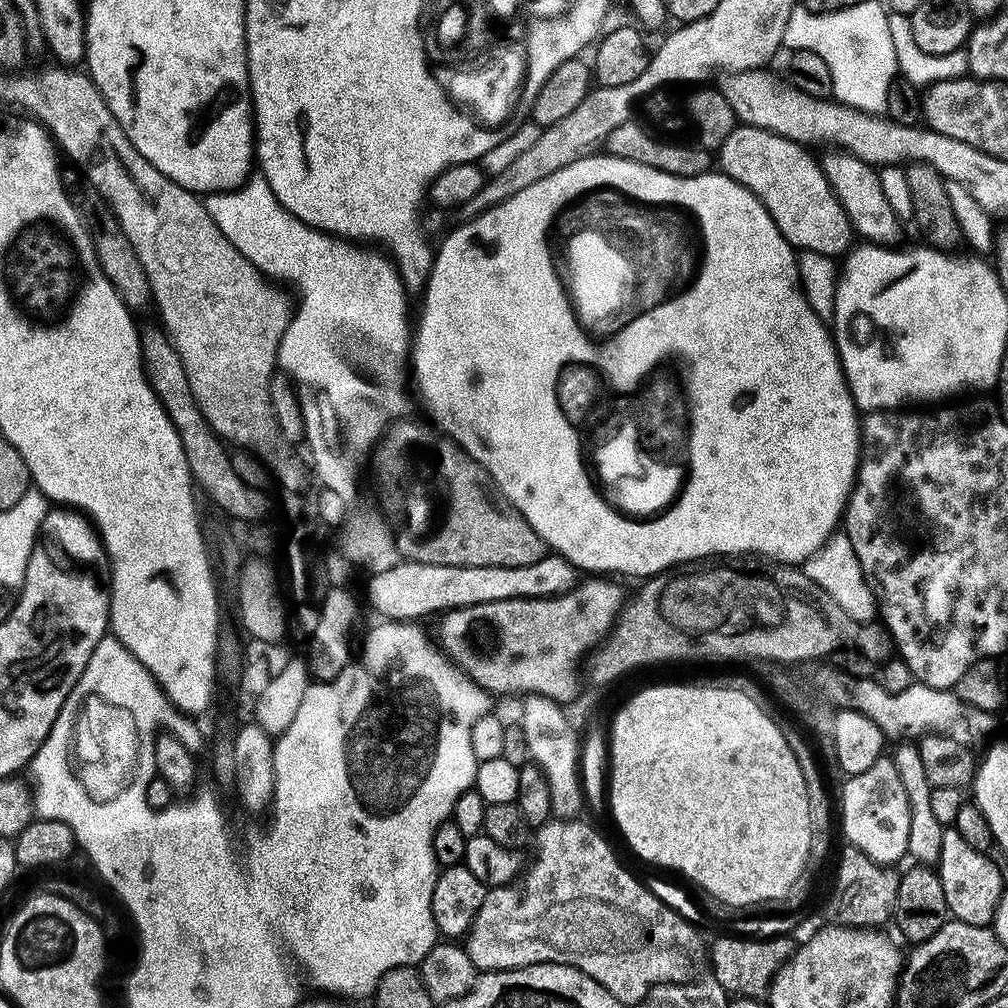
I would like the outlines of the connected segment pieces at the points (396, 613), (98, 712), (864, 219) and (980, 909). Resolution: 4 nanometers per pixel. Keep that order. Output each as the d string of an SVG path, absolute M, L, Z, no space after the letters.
M549 554L538 563L524 567L450 567L416 563L402 562L395 568L381 569L371 575L368 598L383 619L410 622L442 609L469 608L486 601L554 597L572 591L580 580L579 571L559 554Z
M89 695L82 703L82 722L86 724L86 734L94 742L97 750L97 758L103 766L103 770L100 771L98 767L90 764L83 769L79 769L79 776L83 785L86 787L86 791L94 797L96 800L110 800L112 797L116 797L118 793L125 787L126 776L131 777L135 771L138 756L136 760L136 744L138 742L139 733L138 725L136 722L135 711L126 707L114 705L108 701L104 701L99 696Z
M843 150L829 151L828 157L823 157L822 167L838 202L852 223L852 231L857 237L863 238L867 243L881 246L896 246L901 243L900 227L902 221L890 202L886 202L886 194L882 191L879 171L873 165L867 164L857 156L851 156Z
M954 826L944 829L942 854L938 861L942 890L946 890L946 906L957 920L971 921L973 918L988 918L996 910L1000 895L1006 891L1006 883L991 855L979 852L959 833Z

